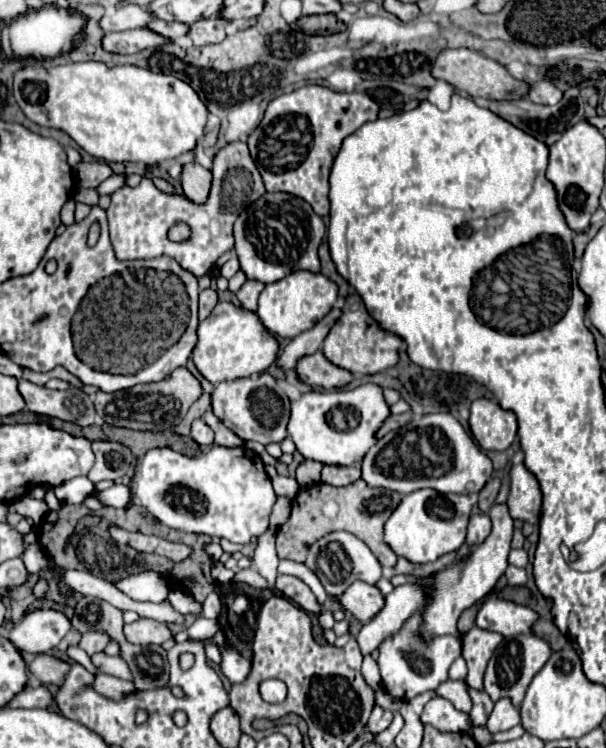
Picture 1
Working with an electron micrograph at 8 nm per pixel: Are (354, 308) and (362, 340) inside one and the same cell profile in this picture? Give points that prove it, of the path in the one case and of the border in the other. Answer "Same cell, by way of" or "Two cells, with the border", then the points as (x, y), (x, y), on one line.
Same cell, by way of (361, 312), (361, 337)

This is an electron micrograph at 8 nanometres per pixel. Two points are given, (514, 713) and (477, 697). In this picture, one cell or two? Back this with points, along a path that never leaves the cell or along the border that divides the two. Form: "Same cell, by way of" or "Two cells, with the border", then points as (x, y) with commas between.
Two cells, with the border (486, 728), (488, 718), (492, 715), (495, 703)

